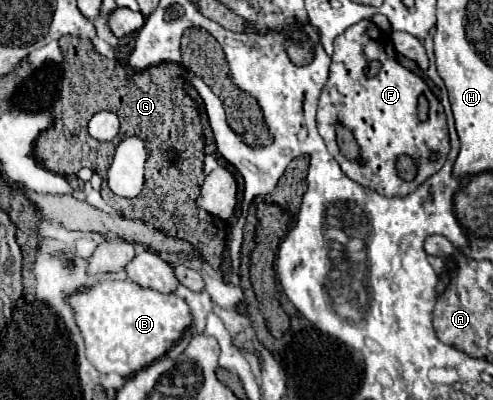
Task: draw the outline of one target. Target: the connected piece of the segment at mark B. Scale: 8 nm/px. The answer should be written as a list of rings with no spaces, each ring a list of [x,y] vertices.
[[[131,280],[99,282],[89,290],[69,296],[69,304],[75,310],[75,320],[83,332],[87,358],[103,374],[117,372],[129,378],[165,356],[165,352],[183,336],[183,330],[195,326],[193,312],[185,300],[175,294],[143,288]]]

